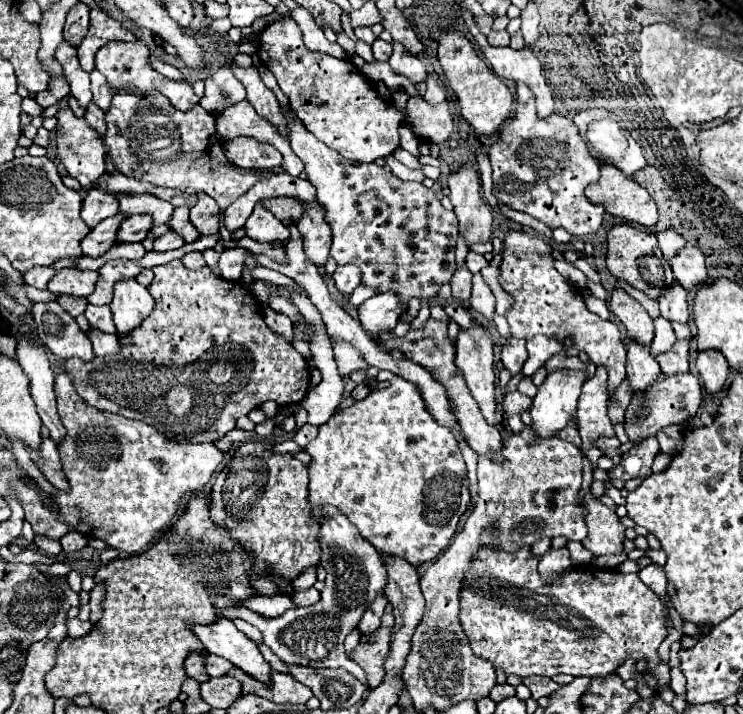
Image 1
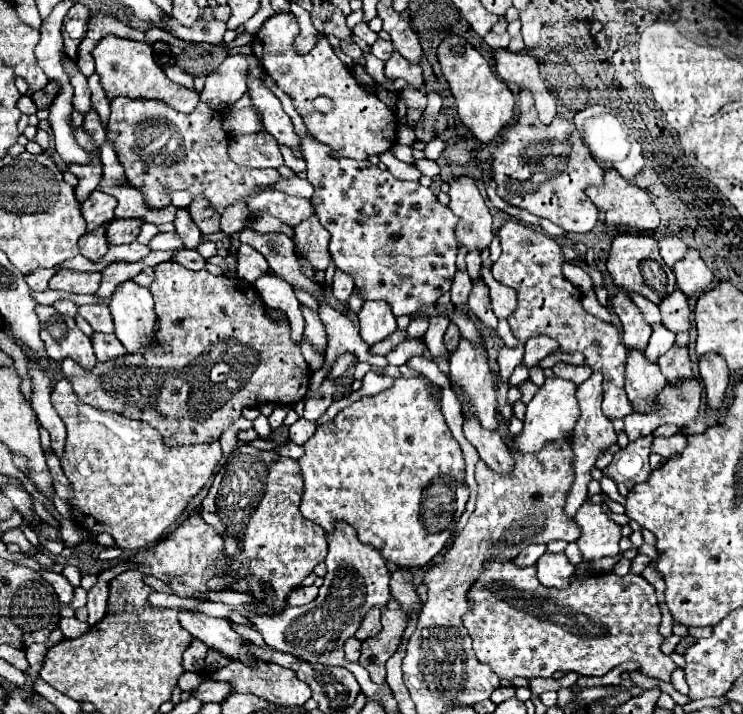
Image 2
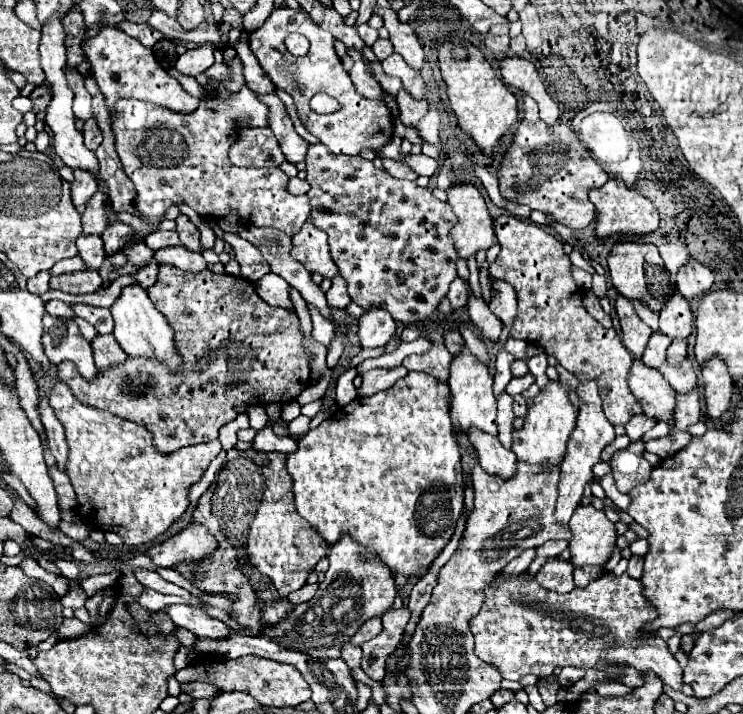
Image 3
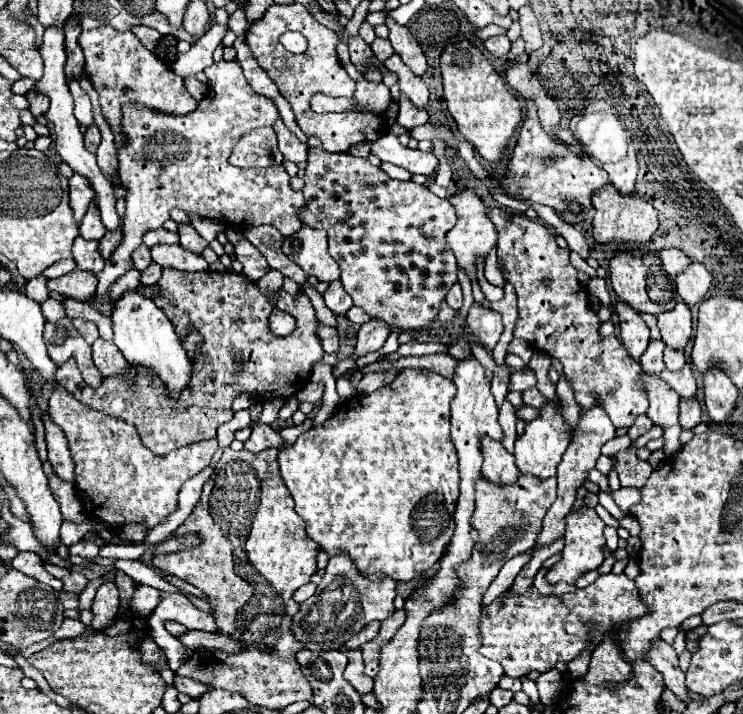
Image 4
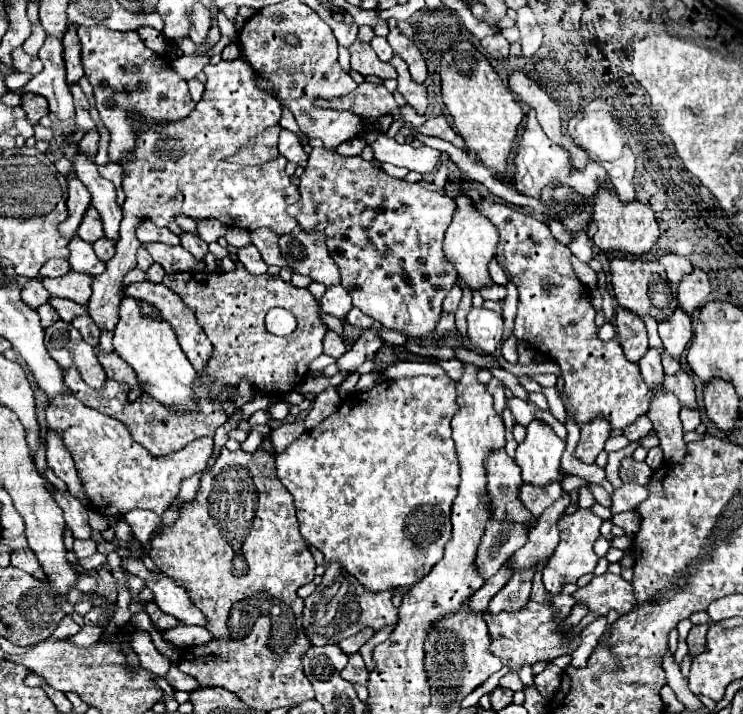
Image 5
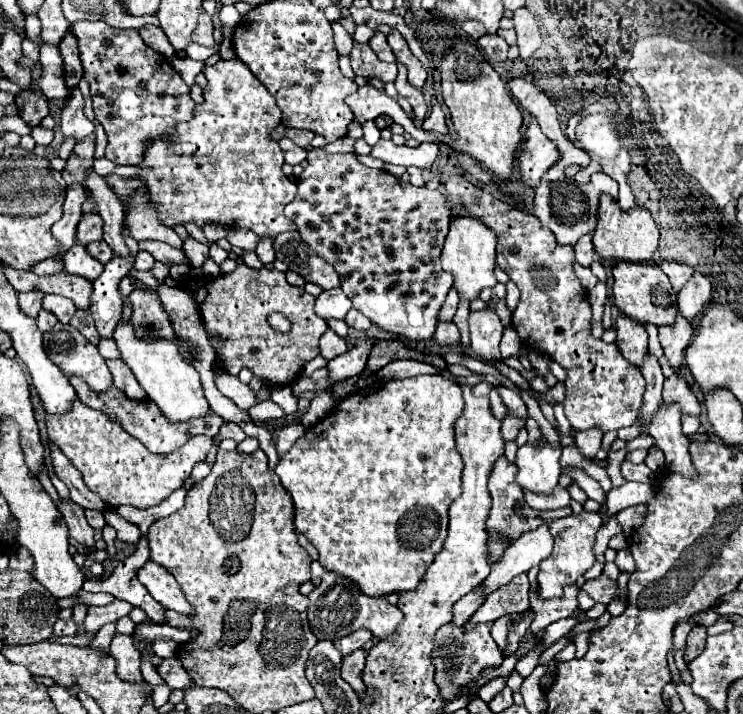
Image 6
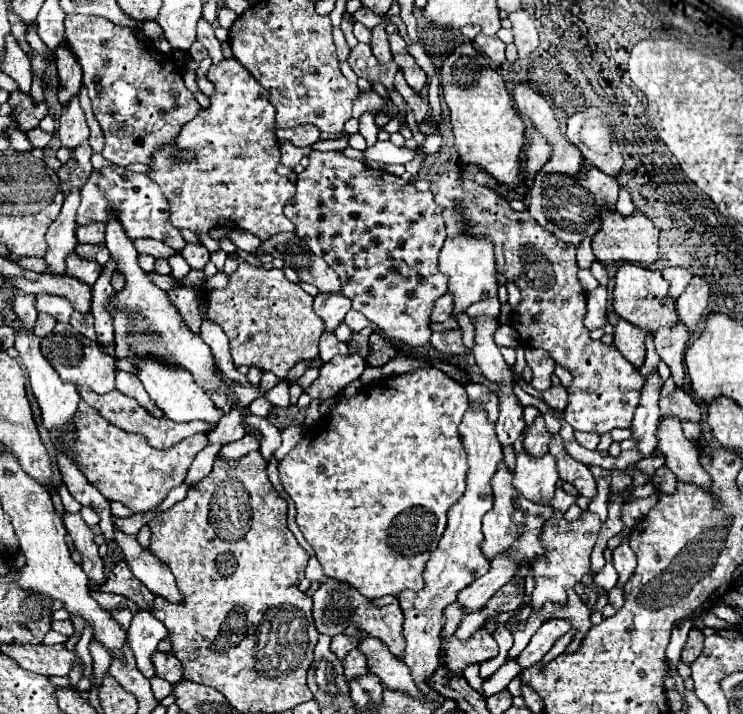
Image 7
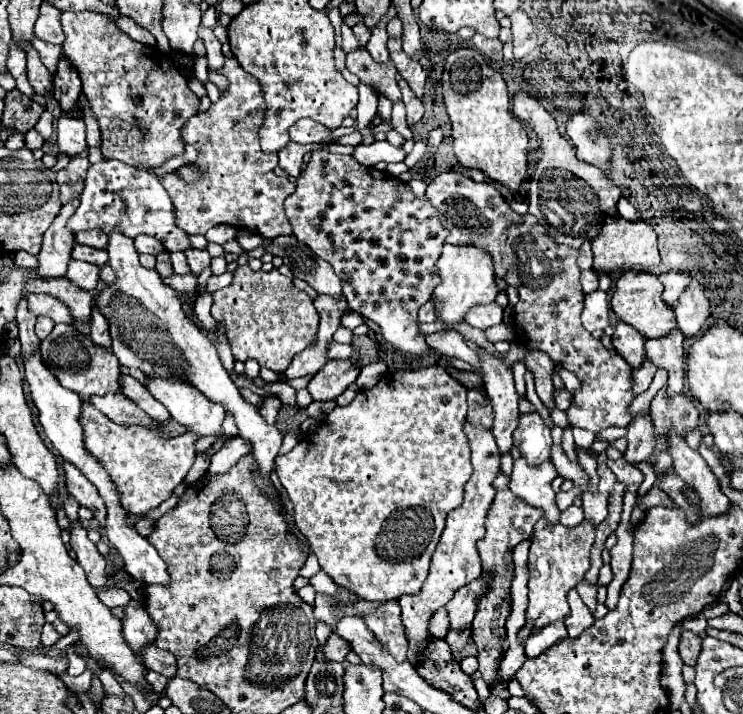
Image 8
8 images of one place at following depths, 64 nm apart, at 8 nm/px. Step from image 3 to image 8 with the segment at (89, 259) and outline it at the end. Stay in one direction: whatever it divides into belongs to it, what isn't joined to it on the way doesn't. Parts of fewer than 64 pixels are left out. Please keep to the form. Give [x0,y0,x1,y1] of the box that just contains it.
[66,260,100,290]

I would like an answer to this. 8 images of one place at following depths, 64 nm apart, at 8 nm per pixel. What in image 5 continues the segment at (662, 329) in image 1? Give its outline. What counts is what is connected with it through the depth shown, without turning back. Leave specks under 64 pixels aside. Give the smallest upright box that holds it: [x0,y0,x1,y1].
[638,348,664,390]

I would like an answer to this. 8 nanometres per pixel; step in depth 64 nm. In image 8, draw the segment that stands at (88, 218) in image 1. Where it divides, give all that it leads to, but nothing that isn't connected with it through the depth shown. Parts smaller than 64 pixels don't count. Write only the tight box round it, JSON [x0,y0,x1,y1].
[76,228,108,250]

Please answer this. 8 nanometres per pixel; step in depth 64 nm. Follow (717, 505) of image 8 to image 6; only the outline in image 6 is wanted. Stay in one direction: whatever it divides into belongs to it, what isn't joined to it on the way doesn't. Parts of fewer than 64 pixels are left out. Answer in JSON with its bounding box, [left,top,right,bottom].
[648,402,696,476]

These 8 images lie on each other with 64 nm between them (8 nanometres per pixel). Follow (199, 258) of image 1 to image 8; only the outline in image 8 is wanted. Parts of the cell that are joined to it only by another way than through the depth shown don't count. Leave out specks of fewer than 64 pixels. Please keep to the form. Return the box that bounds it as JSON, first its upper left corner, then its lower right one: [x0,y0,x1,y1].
[134,236,166,254]

